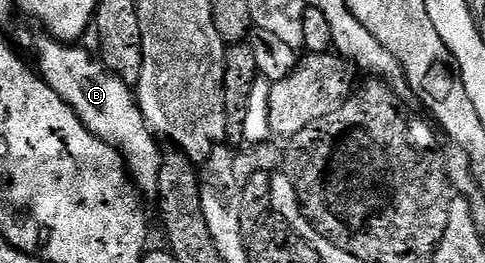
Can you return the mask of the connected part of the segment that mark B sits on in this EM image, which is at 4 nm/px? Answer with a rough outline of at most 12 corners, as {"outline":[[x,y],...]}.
{"outline":[[31,40],[43,81],[158,197],[165,152],[132,85],[94,51]]}

